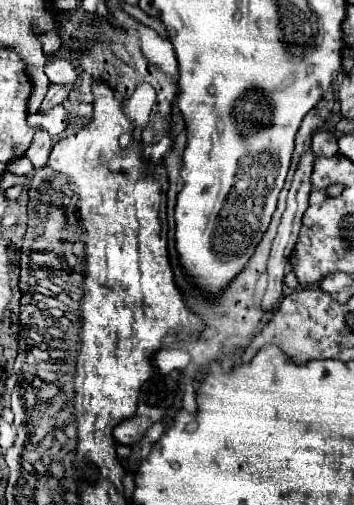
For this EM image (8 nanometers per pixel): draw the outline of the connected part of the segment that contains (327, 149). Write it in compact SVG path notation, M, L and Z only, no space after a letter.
M319 130L313 136L313 154L315 156L333 156L337 154L337 138L325 130Z

